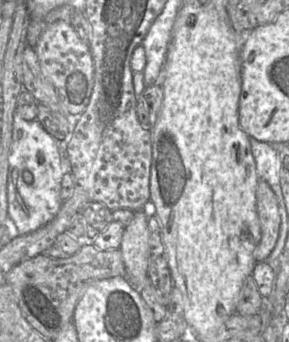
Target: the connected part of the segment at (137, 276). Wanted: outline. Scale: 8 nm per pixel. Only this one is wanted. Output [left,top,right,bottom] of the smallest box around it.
[120,202,155,293]

